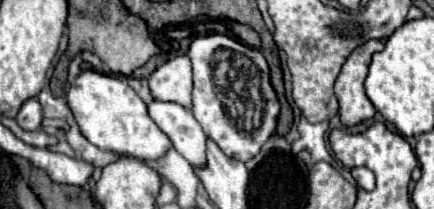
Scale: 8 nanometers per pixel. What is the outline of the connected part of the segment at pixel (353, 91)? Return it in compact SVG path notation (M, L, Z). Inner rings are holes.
M368 41L362 47L354 49L336 79L334 91L340 103L340 121L346 127L354 127L362 121L368 121L376 113L374 105L364 93L364 79L368 75L372 55L382 49L384 41Z

